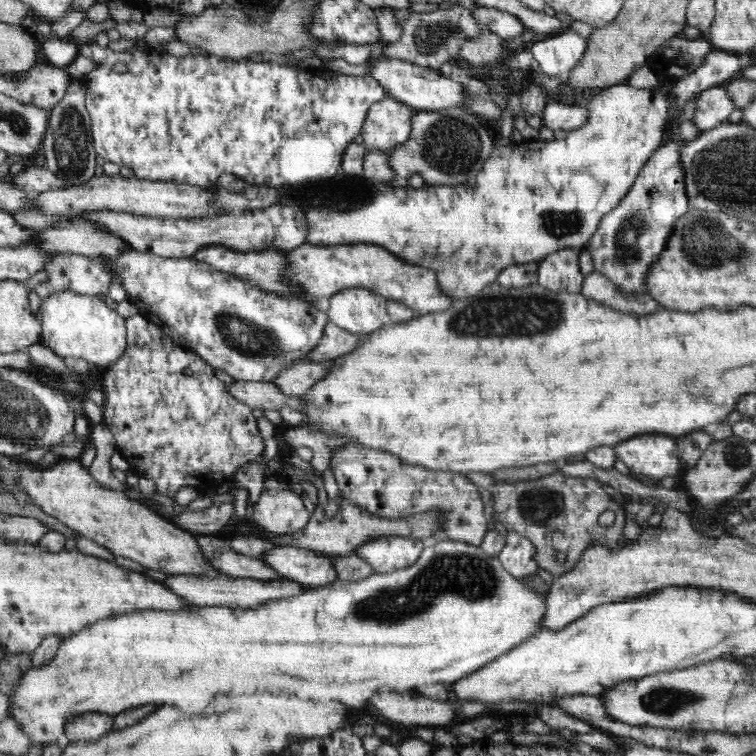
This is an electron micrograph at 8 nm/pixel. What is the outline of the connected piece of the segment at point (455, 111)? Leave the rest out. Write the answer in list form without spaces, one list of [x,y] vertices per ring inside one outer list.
[[[460,108],[415,110],[409,139],[390,149],[387,157],[389,167],[400,178],[409,179],[418,174],[428,185],[460,185],[482,170],[492,146],[492,136],[472,112]]]

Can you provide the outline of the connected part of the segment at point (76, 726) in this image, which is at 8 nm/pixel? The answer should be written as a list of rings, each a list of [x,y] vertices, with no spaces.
[[[89,712],[78,715],[73,722],[65,724],[64,741],[98,740],[111,732],[113,715]]]

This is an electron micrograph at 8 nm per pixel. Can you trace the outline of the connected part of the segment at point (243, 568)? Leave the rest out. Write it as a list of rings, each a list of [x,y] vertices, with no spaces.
[[[200,534],[199,536],[197,536],[196,539],[197,539],[197,544],[201,545],[202,553],[204,553],[205,556],[209,558],[210,565],[212,565],[214,568],[216,568],[217,572],[220,572],[221,576],[228,576],[228,577],[234,577],[234,578],[258,579],[258,580],[262,580],[264,582],[266,582],[266,581],[283,581],[284,579],[288,579],[288,578],[283,578],[283,576],[280,576],[273,568],[270,568],[268,565],[266,565],[266,563],[264,563],[264,561],[262,561],[258,558],[248,557],[246,555],[236,553],[236,551],[234,551],[234,549],[229,544],[227,544],[226,541],[224,541],[224,538],[221,538],[219,535],[215,535],[215,534],[202,535],[202,534]]]

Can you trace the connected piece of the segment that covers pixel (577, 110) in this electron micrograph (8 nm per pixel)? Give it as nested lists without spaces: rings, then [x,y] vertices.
[[[548,102],[541,114],[545,126],[552,130],[579,128],[586,121],[586,106],[570,106],[561,102]]]

